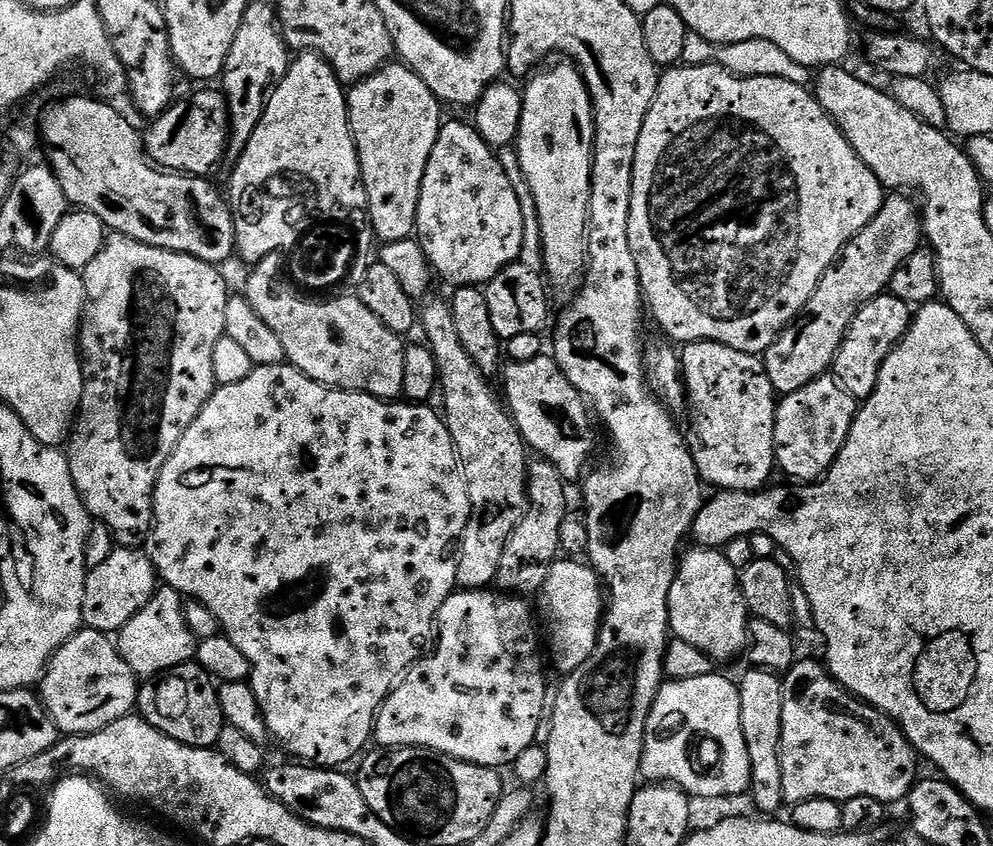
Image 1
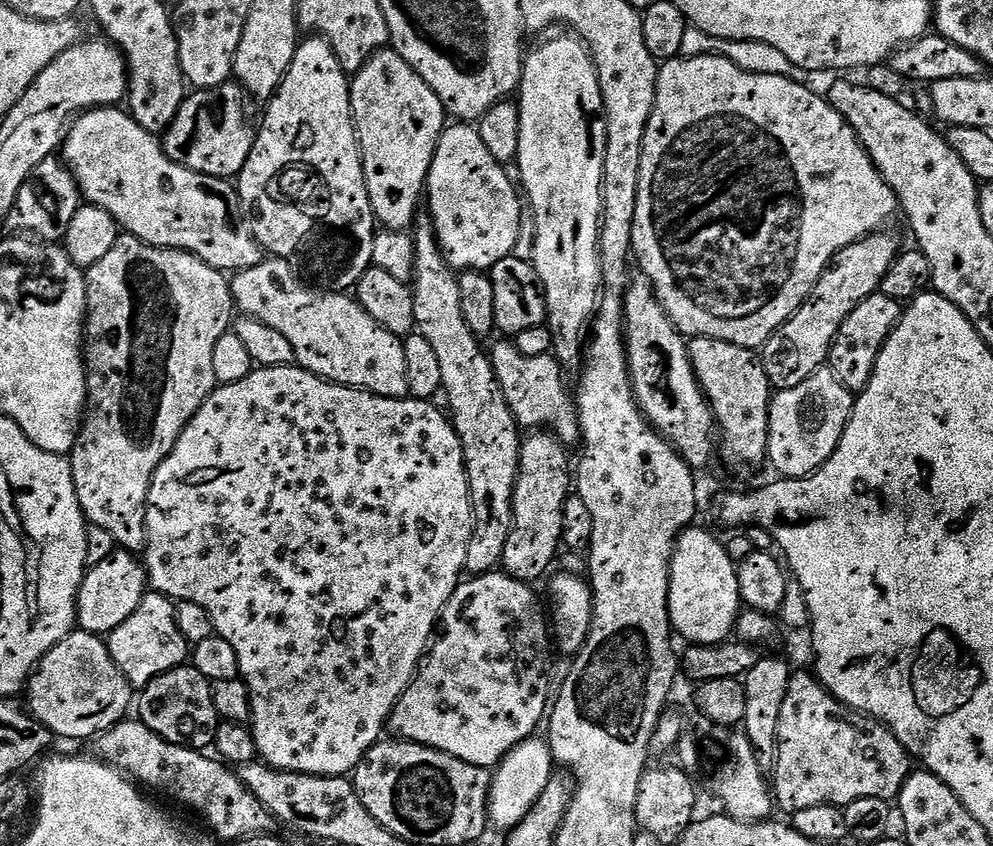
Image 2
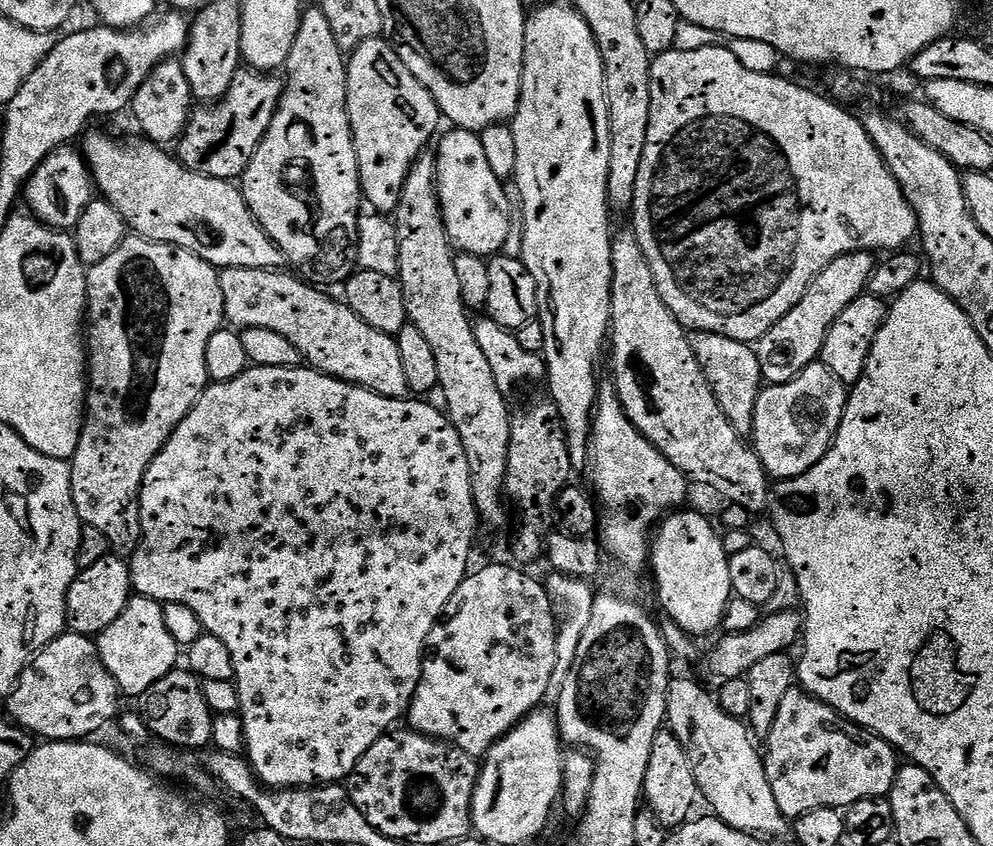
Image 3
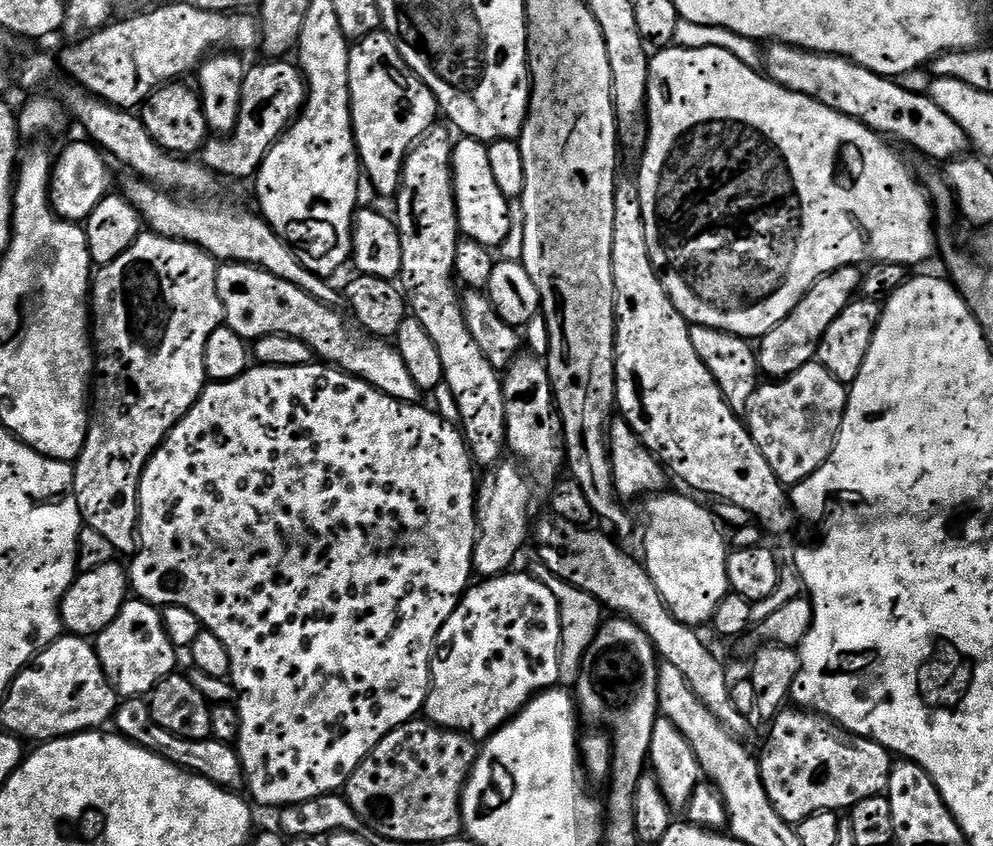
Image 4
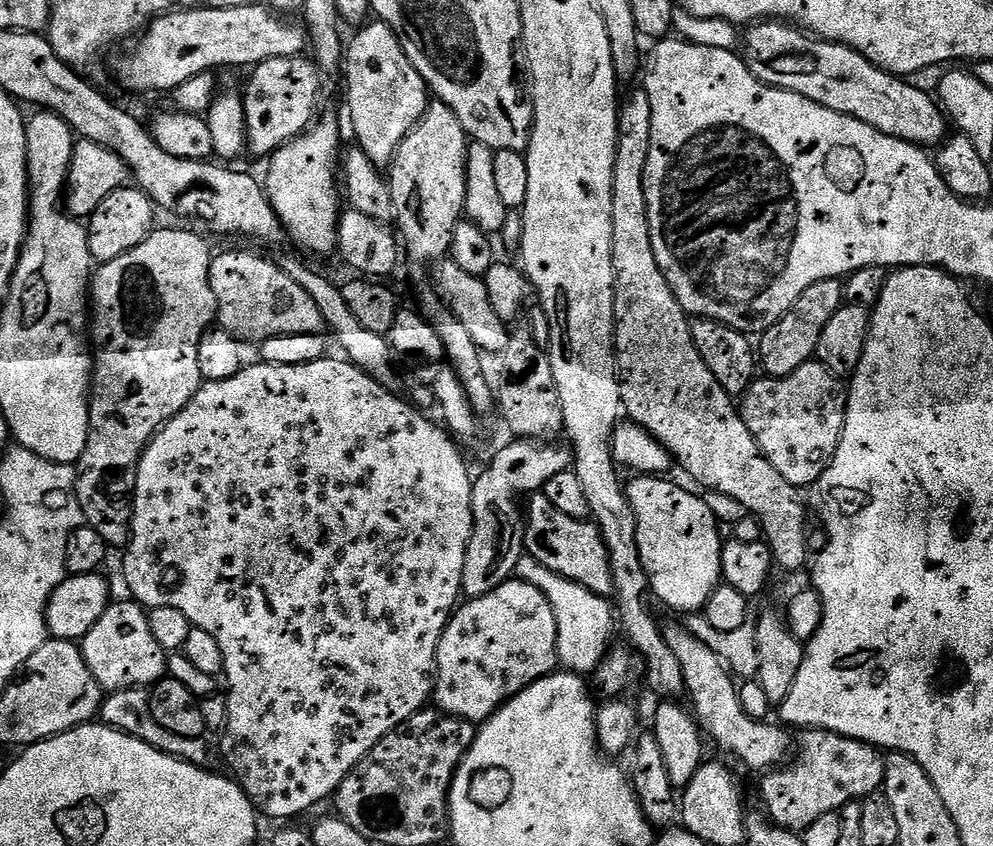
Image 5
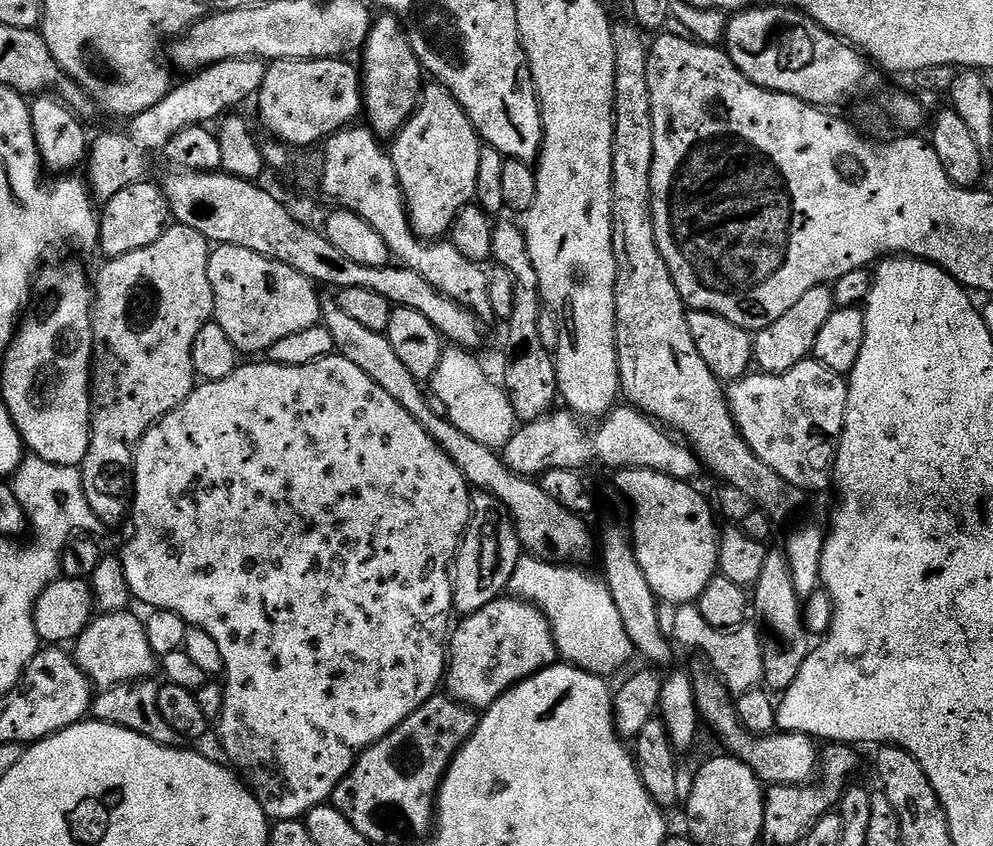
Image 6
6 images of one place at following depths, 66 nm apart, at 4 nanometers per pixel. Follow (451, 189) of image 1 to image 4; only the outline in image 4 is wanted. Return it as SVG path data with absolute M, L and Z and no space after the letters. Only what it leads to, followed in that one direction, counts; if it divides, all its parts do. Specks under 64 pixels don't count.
M457 139L452 145L452 181L461 233L467 239L496 250L510 229L510 200L498 188L487 150L488 145L481 140Z

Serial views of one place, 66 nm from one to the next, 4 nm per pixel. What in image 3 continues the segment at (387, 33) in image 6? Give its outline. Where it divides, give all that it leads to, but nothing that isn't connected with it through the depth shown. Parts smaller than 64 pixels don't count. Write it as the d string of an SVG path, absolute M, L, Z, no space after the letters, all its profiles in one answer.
M387 39L371 40L355 48L347 57L348 65L348 117L352 123L352 137L360 167L360 191L369 209L380 214L395 213L400 205L406 180L416 159L425 155L428 143L437 135L436 127L442 124L440 108L430 90L406 70L406 62L396 53L396 47Z

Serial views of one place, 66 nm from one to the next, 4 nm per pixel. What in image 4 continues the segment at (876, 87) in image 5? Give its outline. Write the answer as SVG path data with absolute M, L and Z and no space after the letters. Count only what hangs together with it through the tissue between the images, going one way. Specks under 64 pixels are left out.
M772 42L763 53L762 68L769 80L775 80L783 88L806 94L822 102L822 106L830 106L830 110L838 110L862 122L885 138L909 144L914 151L932 160L947 162L969 151L966 130L958 126L958 122L954 122L954 118L950 118L950 114L946 114L946 110L935 104L928 94L911 92L900 85L903 83L874 74L845 56L807 52L804 48Z

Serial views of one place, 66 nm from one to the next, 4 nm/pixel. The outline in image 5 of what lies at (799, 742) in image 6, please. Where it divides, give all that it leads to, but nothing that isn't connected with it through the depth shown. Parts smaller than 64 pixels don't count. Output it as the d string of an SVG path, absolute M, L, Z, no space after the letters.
M684 626L665 627L663 631L666 646L674 650L674 655L678 658L678 666L682 666L684 690L687 699L692 699L690 708L703 735L711 743L713 740L722 751L729 752L734 759L741 760L750 771L757 774L763 774L783 765L794 748L794 740L789 729L779 723L776 725L772 724L773 722L750 718L742 710L738 684L732 672L725 667L709 646L704 645Z

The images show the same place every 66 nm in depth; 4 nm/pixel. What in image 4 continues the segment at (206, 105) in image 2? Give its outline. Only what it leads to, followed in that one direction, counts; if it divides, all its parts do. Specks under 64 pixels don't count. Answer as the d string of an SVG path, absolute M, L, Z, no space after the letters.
M268 58L265 61L265 64L256 64L253 68L251 65L245 71L240 117L235 130L223 138L204 141L202 163L217 177L233 176L236 180L255 177L274 142L283 136L284 129L304 106L306 85L299 67L293 61L291 64L288 58Z

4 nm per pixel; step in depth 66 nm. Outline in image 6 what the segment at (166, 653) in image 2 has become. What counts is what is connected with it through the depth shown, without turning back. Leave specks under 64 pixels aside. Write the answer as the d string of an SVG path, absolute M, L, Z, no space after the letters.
M132 610L123 612L106 612L97 615L86 630L74 641L74 659L78 667L84 671L85 676L97 689L112 688L116 684L125 684L131 680L148 680L151 672L158 668L158 657L154 650L150 650L150 642L146 639L144 621L138 615L135 616Z

